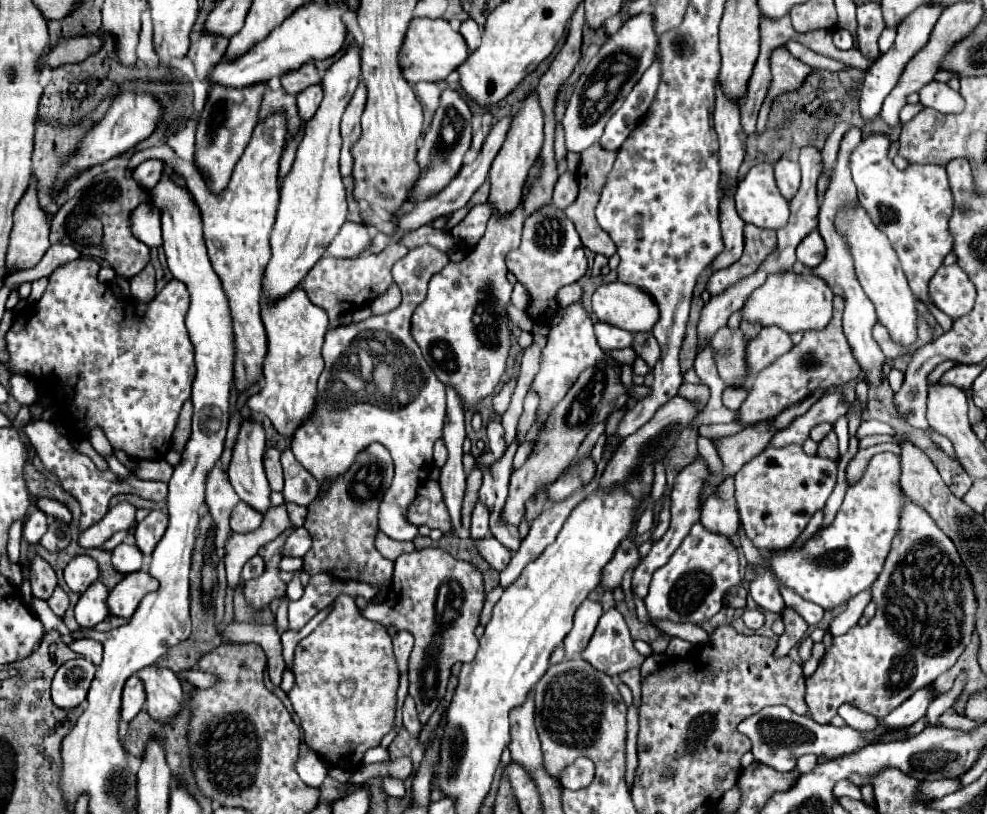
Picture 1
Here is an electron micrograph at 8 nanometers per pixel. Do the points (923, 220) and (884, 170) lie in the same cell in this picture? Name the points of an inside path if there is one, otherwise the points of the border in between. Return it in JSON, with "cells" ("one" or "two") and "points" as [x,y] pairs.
{"cells":"one","points":[[892,200]]}

